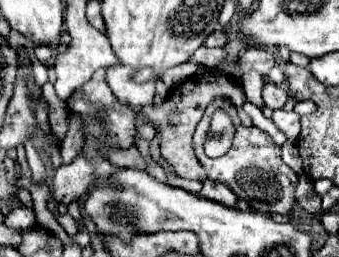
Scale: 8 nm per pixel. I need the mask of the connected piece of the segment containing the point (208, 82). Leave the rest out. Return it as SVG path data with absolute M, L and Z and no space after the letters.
M205 69L201 75L189 77L181 85L173 87L171 95L161 105L149 104L141 108L141 113L157 127L159 135L161 135L161 153L163 153L163 157L175 167L177 175L183 177L183 179L197 179L197 181L205 179L205 169L199 163L199 159L195 157L191 139L193 139L193 131L195 131L205 107L219 95L225 95L235 103L235 107L239 111L239 117L241 117L245 127L253 125L251 117L243 111L243 103L247 101L243 85L237 83L227 73L219 71L219 69Z

